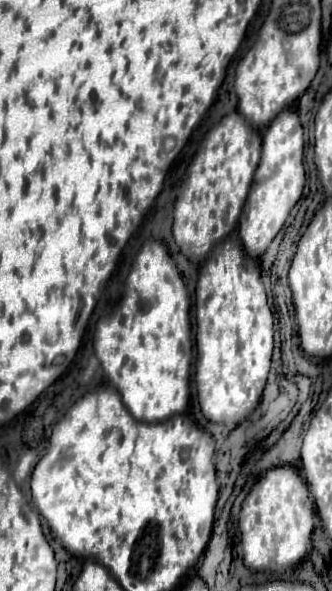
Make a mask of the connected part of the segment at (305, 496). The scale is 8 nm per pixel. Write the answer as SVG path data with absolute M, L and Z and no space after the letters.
M281 465L265 471L251 487L239 515L243 561L253 571L285 571L309 555L313 531L313 499L293 465Z

